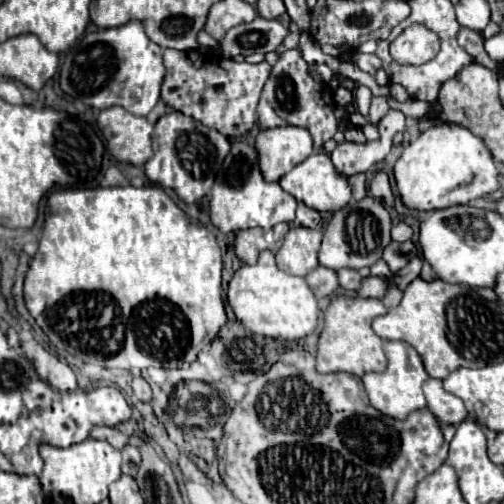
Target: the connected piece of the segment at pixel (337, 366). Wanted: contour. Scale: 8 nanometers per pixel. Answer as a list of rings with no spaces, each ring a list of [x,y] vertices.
[[[335,297],[325,311],[325,325],[317,345],[317,371],[319,373],[353,373],[363,377],[365,373],[383,373],[387,369],[387,357],[383,353],[383,341],[373,333],[371,321],[385,315],[387,307],[379,299],[359,297]]]

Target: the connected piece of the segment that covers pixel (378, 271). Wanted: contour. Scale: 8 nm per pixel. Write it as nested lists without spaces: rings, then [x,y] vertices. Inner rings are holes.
[[[380,258],[374,265],[370,267],[370,274],[383,279],[390,279],[393,275],[388,265],[382,258]]]

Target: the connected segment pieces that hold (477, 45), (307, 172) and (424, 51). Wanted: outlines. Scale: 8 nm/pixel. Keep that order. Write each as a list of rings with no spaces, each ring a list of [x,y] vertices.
[[[461,29],[461,31],[457,33],[457,41],[459,41],[459,45],[461,45],[477,63],[481,63],[481,65],[485,65],[485,67],[497,71],[497,63],[487,55],[487,51],[485,51],[485,47],[483,47],[483,35],[481,35],[481,33],[477,33],[477,31],[463,31],[463,29]]]
[[[313,153],[301,165],[295,165],[285,177],[281,177],[279,185],[291,193],[297,201],[309,205],[317,211],[337,211],[343,209],[351,199],[351,187],[343,175],[339,175],[327,153]]]
[[[411,25],[391,43],[391,57],[397,63],[421,65],[437,55],[439,45],[441,43],[433,31],[423,25]]]

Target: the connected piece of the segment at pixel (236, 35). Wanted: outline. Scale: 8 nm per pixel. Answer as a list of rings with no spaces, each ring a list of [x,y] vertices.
[[[255,17],[251,23],[243,23],[229,29],[221,43],[221,49],[225,57],[237,55],[247,57],[253,53],[269,53],[275,51],[287,35],[289,29],[279,19],[267,21],[263,17]]]

